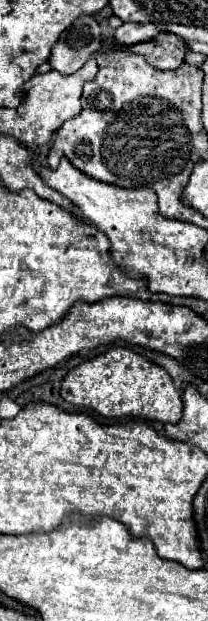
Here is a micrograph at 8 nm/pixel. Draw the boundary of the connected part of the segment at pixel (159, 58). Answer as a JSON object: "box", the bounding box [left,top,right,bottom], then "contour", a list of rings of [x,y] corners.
{"box":[116,32,190,70],"contour":[[[160,32],[154,40],[140,42],[128,48],[116,48],[116,50],[130,50],[134,54],[140,54],[146,58],[148,64],[156,70],[176,70],[184,64],[186,54],[190,52],[184,38],[172,34],[172,32]]]}

